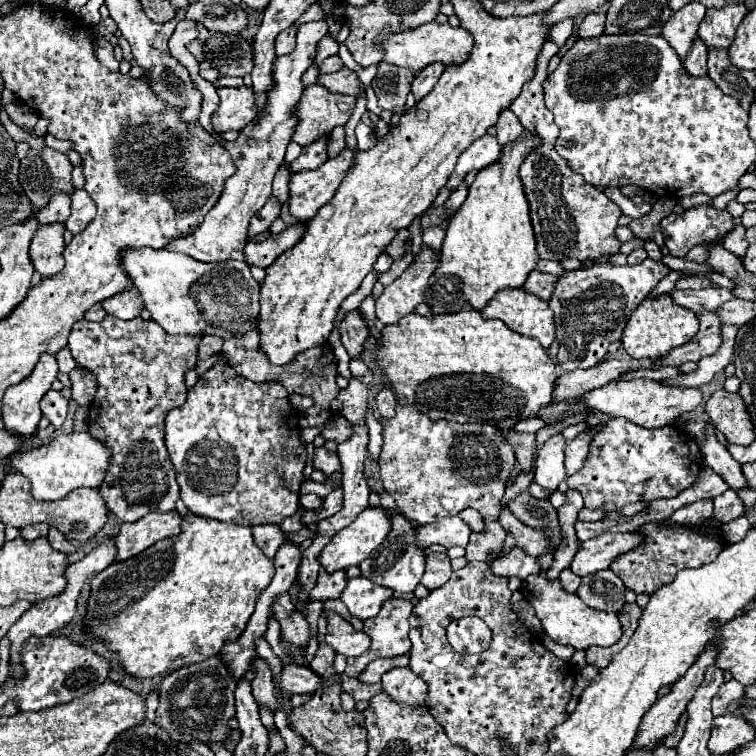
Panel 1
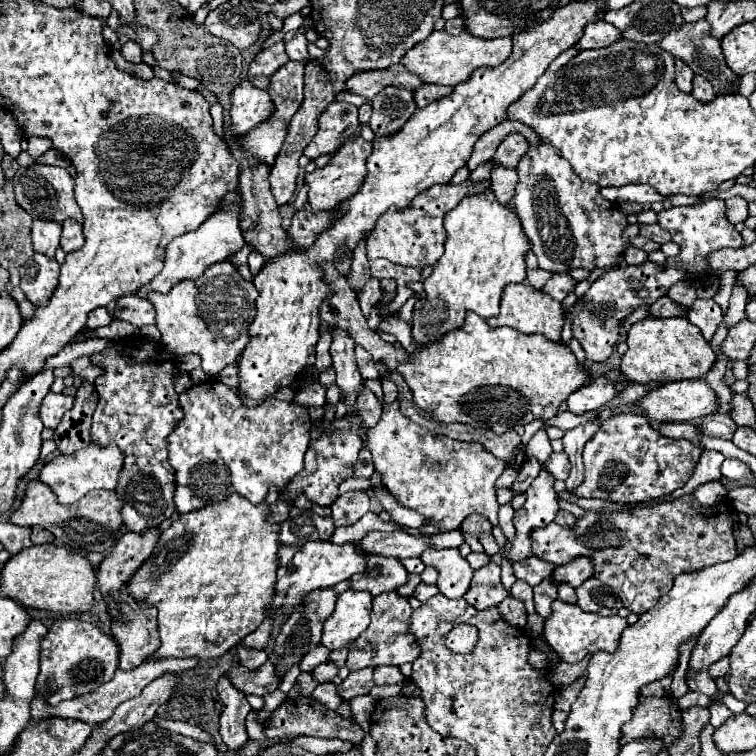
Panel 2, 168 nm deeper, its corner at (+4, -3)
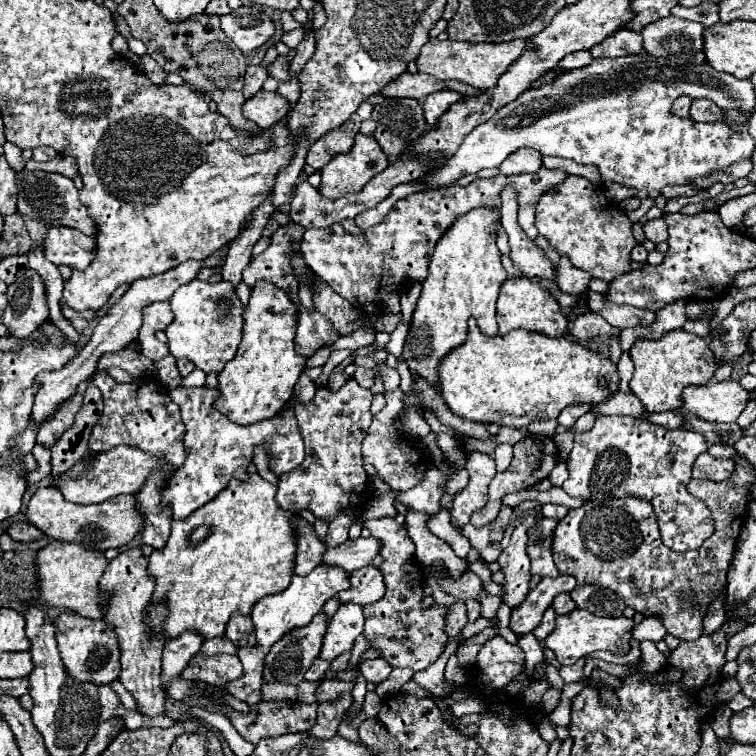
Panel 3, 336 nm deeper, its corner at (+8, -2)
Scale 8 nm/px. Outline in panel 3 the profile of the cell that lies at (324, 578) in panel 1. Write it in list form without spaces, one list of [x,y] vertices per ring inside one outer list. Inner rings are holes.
[[[319,613],[307,627],[291,631],[291,635],[279,639],[279,643],[271,647],[265,659],[265,681],[277,681],[287,685],[301,683],[313,659],[319,657],[325,631],[327,617],[325,613]]]

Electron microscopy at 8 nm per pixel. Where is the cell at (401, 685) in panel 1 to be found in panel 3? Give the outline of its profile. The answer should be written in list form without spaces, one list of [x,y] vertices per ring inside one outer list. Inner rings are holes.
[[[373,659],[373,661],[363,661],[359,663],[359,671],[361,675],[371,681],[371,683],[381,683],[389,677],[391,673],[391,667],[387,667],[387,661],[385,659]]]

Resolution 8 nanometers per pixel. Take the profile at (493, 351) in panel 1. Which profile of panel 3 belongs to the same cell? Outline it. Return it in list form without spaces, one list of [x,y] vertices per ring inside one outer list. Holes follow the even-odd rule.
[[[471,319],[467,341],[463,343],[463,347],[451,351],[451,355],[447,355],[447,359],[443,359],[443,363],[439,365],[439,393],[445,403],[449,403],[451,411],[455,411],[455,415],[459,417],[479,423],[495,423],[499,427],[527,427],[537,419],[555,419],[567,405],[603,403],[611,399],[611,395],[615,395],[619,389],[617,365],[609,357],[603,357],[601,353],[579,343],[567,341],[565,337],[551,339],[523,329],[511,331],[505,337],[487,337],[477,329],[479,327],[475,325],[475,319]]]

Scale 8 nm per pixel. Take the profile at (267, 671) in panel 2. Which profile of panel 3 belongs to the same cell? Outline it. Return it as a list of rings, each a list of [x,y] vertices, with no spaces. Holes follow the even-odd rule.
[[[197,653],[191,657],[187,667],[183,669],[181,677],[187,681],[199,681],[199,683],[221,687],[221,685],[237,679],[239,673],[243,673],[243,667],[239,663],[237,655],[219,653],[219,655],[209,657],[209,655]]]

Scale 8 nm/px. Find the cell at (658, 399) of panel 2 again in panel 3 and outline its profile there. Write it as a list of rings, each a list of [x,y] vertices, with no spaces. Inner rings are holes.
[[[737,381],[709,383],[703,387],[687,387],[683,393],[683,413],[695,413],[701,419],[731,423],[749,403],[749,391]]]

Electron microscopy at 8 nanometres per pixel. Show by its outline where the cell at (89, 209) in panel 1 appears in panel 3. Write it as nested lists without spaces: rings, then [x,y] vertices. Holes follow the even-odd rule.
[[[51,227],[49,235],[43,243],[45,257],[53,265],[67,265],[67,267],[77,269],[77,271],[83,271],[95,259],[95,247],[97,247],[95,237],[87,237],[79,229],[71,229],[71,227]]]

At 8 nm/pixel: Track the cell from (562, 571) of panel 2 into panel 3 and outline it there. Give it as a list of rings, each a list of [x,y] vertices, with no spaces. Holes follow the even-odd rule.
[[[559,575],[555,579],[551,577],[543,577],[539,581],[539,585],[535,589],[529,591],[527,599],[523,605],[519,605],[517,609],[513,609],[511,613],[511,631],[521,637],[531,633],[543,619],[545,609],[551,605],[553,597],[557,597],[559,593],[571,593],[575,589],[575,577],[569,575]]]

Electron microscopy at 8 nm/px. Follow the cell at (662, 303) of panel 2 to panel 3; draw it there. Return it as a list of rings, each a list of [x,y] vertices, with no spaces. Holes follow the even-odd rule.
[[[591,289],[585,291],[587,295],[587,305],[593,313],[603,315],[603,319],[607,323],[611,323],[617,329],[627,329],[627,327],[647,327],[655,321],[655,313],[653,311],[639,311],[635,307],[627,307],[627,305],[617,305],[617,303],[607,303],[603,301],[601,293],[595,293]]]

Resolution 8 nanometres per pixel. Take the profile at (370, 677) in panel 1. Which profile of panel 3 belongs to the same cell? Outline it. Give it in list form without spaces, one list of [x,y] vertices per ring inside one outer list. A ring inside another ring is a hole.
[[[323,679],[317,687],[317,703],[325,703],[325,701],[331,701],[331,699],[337,699],[341,693],[345,691],[351,691],[355,683],[347,683],[347,681],[339,681],[339,679]]]

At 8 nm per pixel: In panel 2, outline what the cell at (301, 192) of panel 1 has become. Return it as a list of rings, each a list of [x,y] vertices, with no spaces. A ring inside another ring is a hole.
[[[361,136],[353,142],[343,144],[343,148],[339,148],[333,158],[329,160],[327,166],[317,168],[311,174],[305,174],[303,184],[309,188],[309,206],[313,212],[323,212],[323,210],[331,210],[335,208],[341,200],[353,196],[359,190],[359,184],[363,184],[363,176],[367,174],[365,168],[365,160],[371,154],[371,142],[363,140]]]

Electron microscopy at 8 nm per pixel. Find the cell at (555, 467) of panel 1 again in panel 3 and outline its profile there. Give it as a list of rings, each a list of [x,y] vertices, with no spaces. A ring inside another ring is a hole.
[[[541,515],[537,517],[527,517],[515,531],[513,531],[513,537],[511,537],[511,543],[509,547],[501,553],[499,557],[499,565],[503,569],[503,575],[505,575],[505,581],[503,581],[503,603],[507,603],[511,609],[519,607],[527,593],[529,593],[529,581],[531,581],[531,563],[529,563],[529,557],[527,557],[527,529],[531,527],[531,523],[535,523],[535,519],[539,519]]]

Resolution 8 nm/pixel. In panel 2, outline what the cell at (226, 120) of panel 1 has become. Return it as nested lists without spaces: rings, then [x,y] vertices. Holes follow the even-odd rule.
[[[243,80],[231,94],[229,108],[229,128],[235,134],[243,134],[255,124],[261,124],[271,114],[271,102],[265,90],[251,86],[249,80]]]

